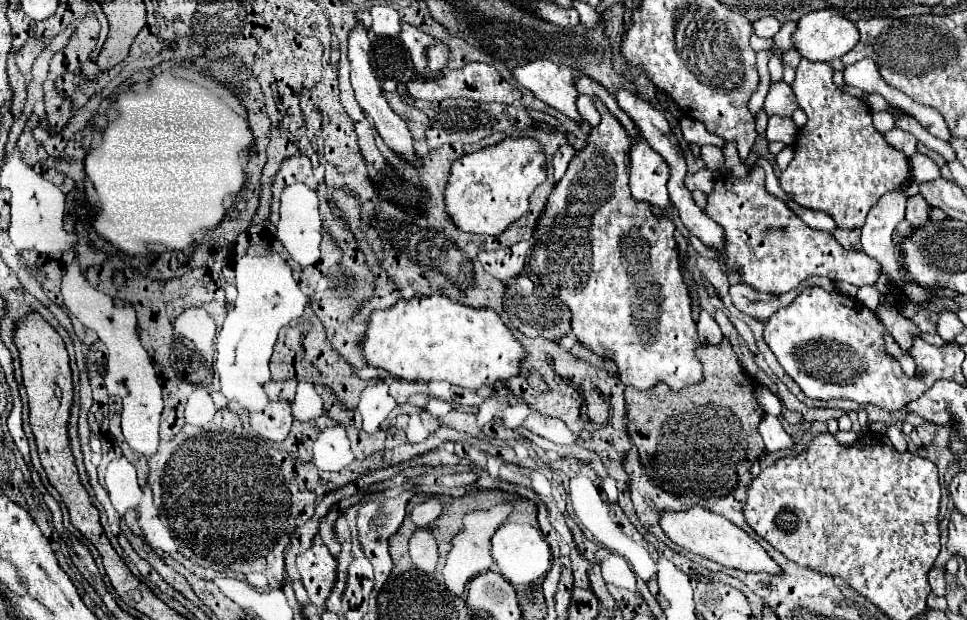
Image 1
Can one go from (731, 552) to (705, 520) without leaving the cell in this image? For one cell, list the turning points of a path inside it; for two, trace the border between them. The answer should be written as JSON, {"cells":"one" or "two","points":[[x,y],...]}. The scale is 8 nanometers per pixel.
{"cells":"one","points":[[716,536]]}

